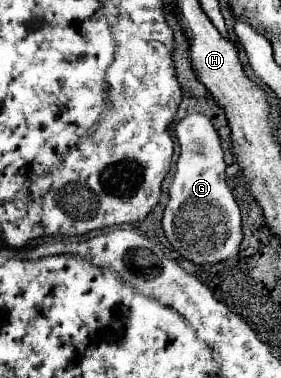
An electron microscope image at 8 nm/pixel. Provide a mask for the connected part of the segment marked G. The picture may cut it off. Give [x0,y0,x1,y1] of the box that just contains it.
[164,114,242,266]

